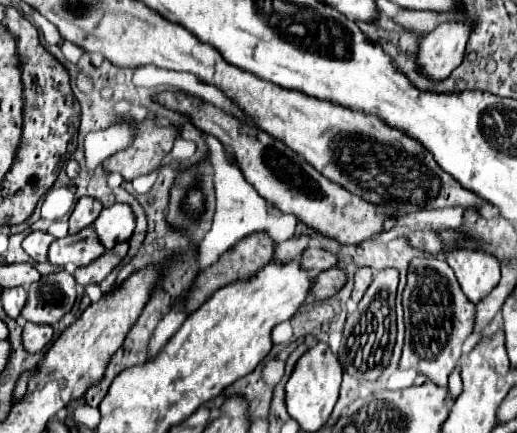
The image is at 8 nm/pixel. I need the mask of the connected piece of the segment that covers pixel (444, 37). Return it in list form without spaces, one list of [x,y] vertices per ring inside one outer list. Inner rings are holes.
[[[471,17],[459,21],[447,21],[437,25],[419,45],[417,65],[423,75],[439,81],[451,75],[465,57],[465,47],[473,31],[475,21]]]

